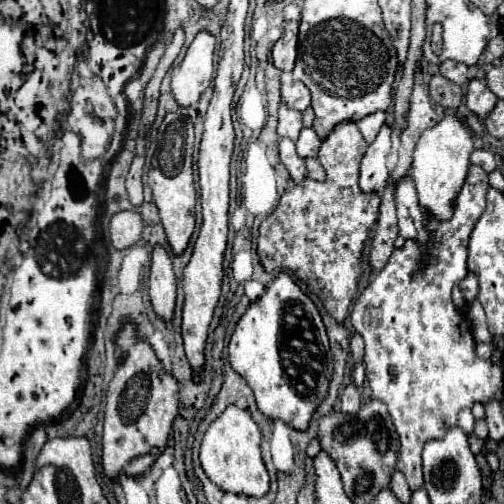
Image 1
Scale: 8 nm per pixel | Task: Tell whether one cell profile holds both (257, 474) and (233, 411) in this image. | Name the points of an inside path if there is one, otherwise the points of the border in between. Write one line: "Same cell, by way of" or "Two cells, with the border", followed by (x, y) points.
Same cell, by way of (233, 431)

